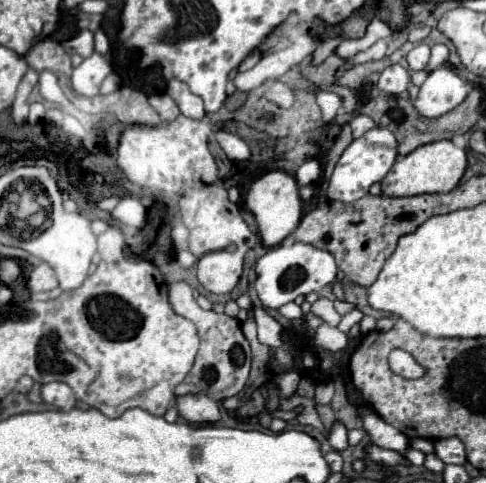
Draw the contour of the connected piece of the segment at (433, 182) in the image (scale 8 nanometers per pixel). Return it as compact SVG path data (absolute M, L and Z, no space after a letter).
M450 139L426 143L394 163L390 173L382 181L382 195L406 197L422 193L448 193L458 185L466 167L468 167L466 151L462 147L456 147Z

